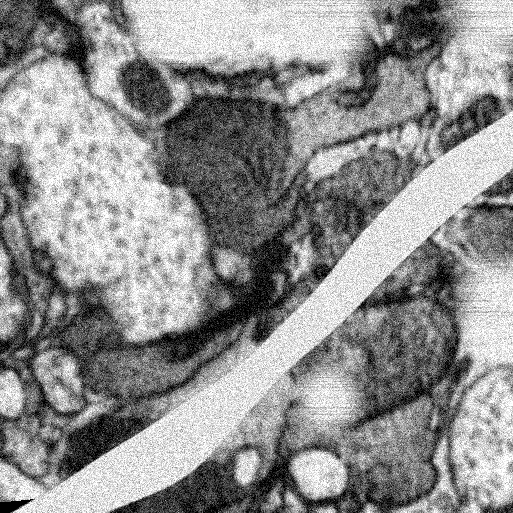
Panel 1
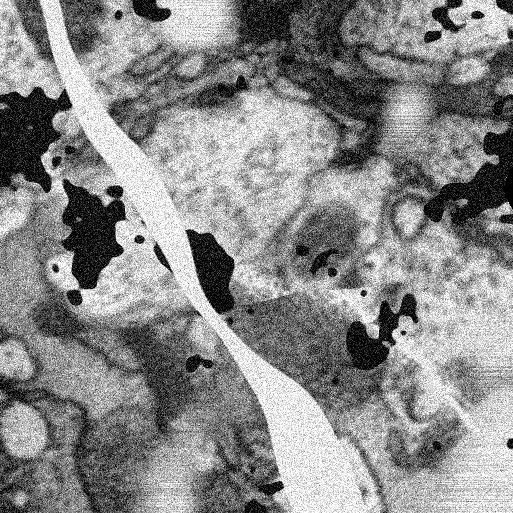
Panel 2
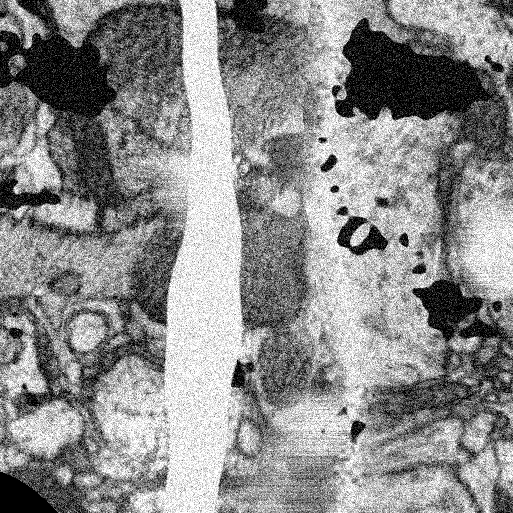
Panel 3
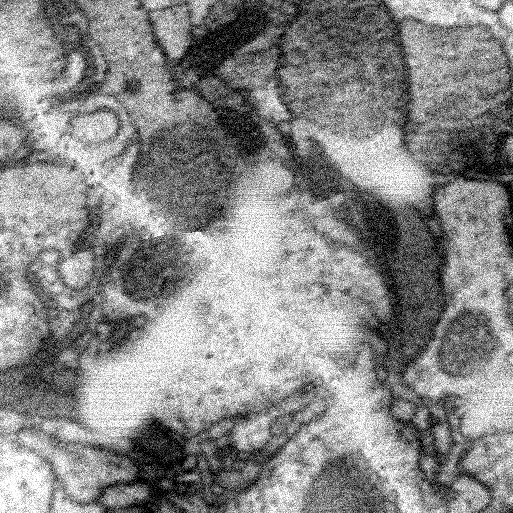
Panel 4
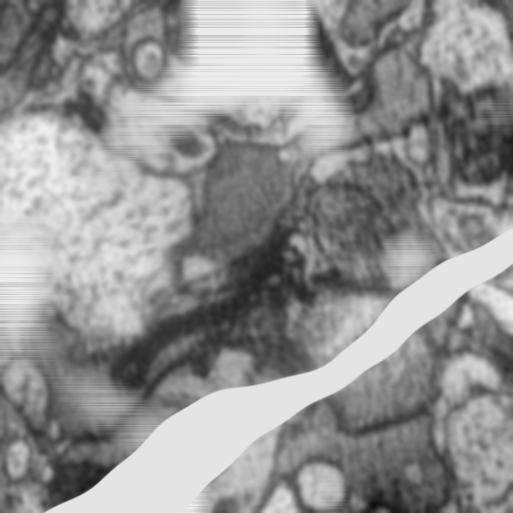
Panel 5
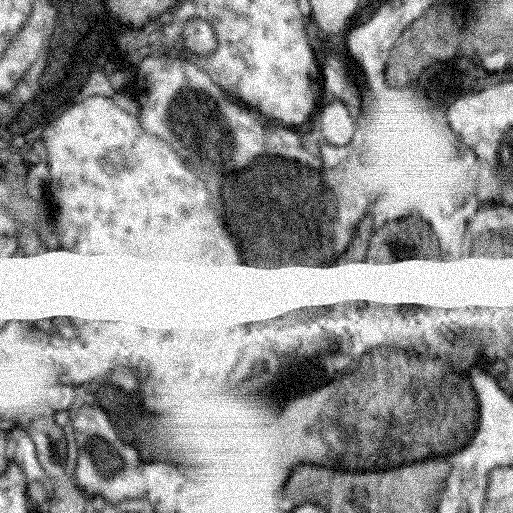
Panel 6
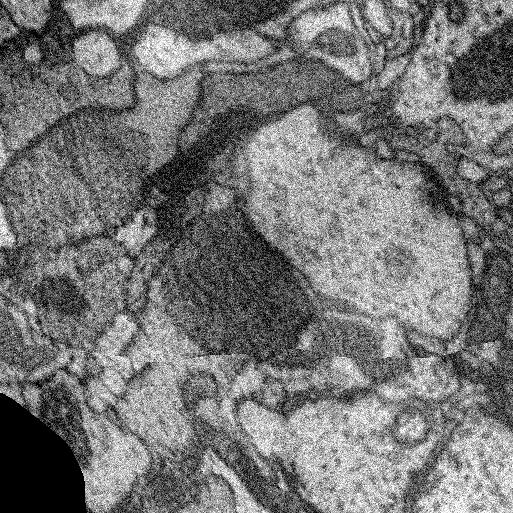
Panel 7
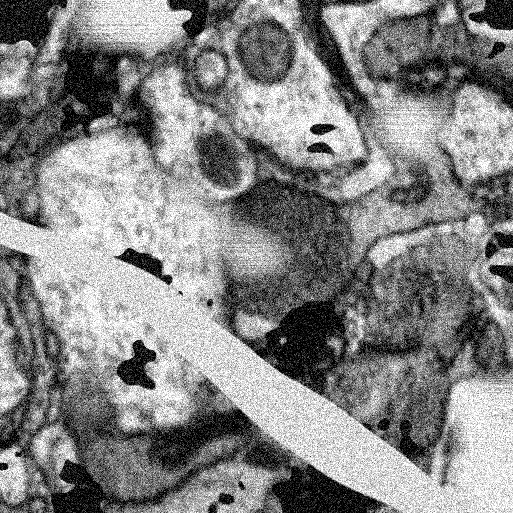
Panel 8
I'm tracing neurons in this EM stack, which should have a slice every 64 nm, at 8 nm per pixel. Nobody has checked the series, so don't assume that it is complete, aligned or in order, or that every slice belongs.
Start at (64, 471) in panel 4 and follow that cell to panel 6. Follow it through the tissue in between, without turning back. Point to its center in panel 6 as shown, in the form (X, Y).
(19, 57)

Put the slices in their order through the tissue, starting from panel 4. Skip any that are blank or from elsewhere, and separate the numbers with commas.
4, 3, 6, 7, 2, 1, 8, 5

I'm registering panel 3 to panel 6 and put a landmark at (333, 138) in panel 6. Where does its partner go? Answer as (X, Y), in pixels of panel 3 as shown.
(94, 324)

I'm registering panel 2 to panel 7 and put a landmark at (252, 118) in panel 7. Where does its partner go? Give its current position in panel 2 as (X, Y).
(52, 311)

